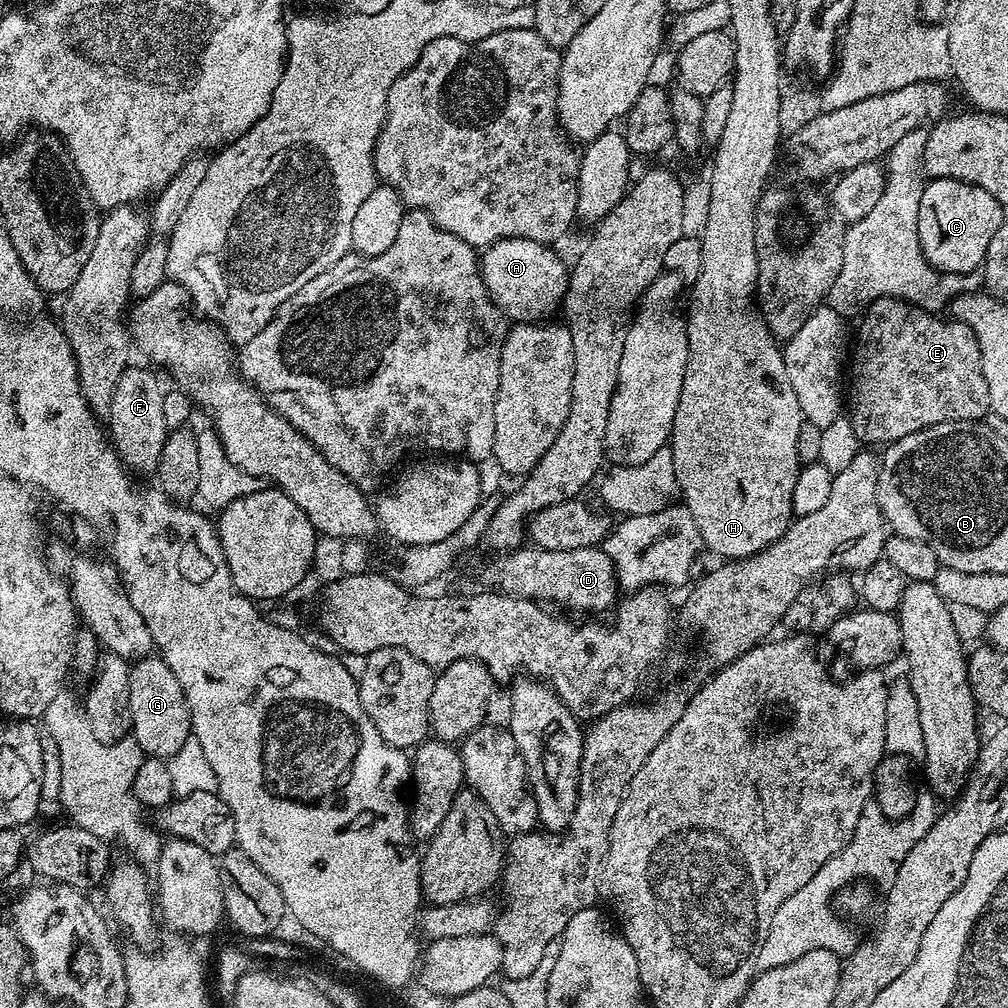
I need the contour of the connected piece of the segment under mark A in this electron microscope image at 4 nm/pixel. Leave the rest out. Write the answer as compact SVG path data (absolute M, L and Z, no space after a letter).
M500 240L497 244L489 244L479 257L480 277L484 280L486 290L493 304L512 322L540 322L547 312L561 307L563 298L568 293L569 269L552 253L551 247L533 240Z

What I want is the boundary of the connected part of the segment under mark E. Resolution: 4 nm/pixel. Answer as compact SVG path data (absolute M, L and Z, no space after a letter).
M895 298L876 300L863 313L859 321L860 341L856 344L856 353L850 356L852 385L846 388L846 419L851 422L861 445L892 444L939 424L960 426L963 420L980 420L989 415L992 403L982 370L978 338L963 324L947 324L936 316L939 315Z

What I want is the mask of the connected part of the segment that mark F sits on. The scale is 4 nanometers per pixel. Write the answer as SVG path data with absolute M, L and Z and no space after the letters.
M136 366L127 368L122 378L118 378L118 386L114 386L114 402L110 402L106 417L106 432L129 473L157 471L163 444L170 433L162 418L164 393L154 373Z

